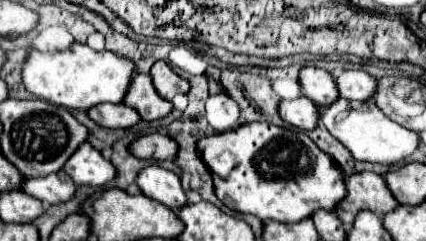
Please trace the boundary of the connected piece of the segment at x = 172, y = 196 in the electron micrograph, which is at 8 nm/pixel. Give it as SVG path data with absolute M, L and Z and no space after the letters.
M159 164L145 166L137 174L135 182L139 184L141 194L165 204L171 210L179 210L181 206L185 206L185 192L181 188L179 176Z

